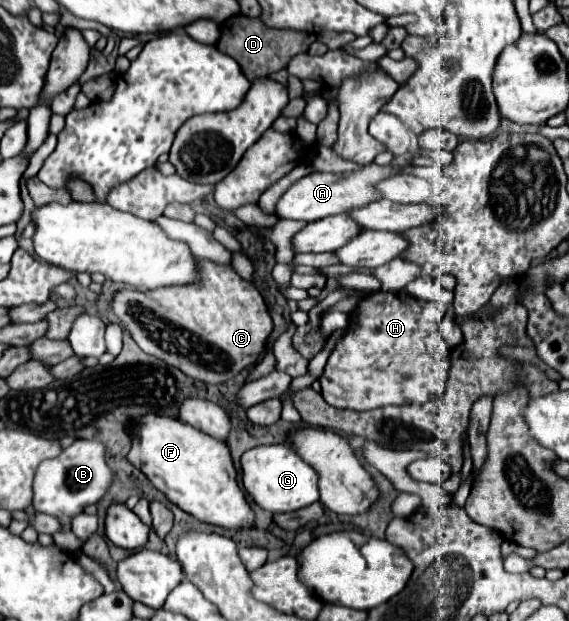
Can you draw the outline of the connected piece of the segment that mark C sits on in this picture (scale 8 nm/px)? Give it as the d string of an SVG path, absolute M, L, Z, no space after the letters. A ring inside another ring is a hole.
M196 259L196 269L198 281L190 285L158 287L146 293L132 293L132 289L120 289L112 297L110 307L112 313L118 317L120 325L124 325L124 329L140 345L142 351L166 361L168 365L178 367L192 379L200 379L204 383L224 383L236 373L240 373L244 367L256 363L258 355L264 351L266 337L272 331L272 319L256 287L244 281L230 265Z

